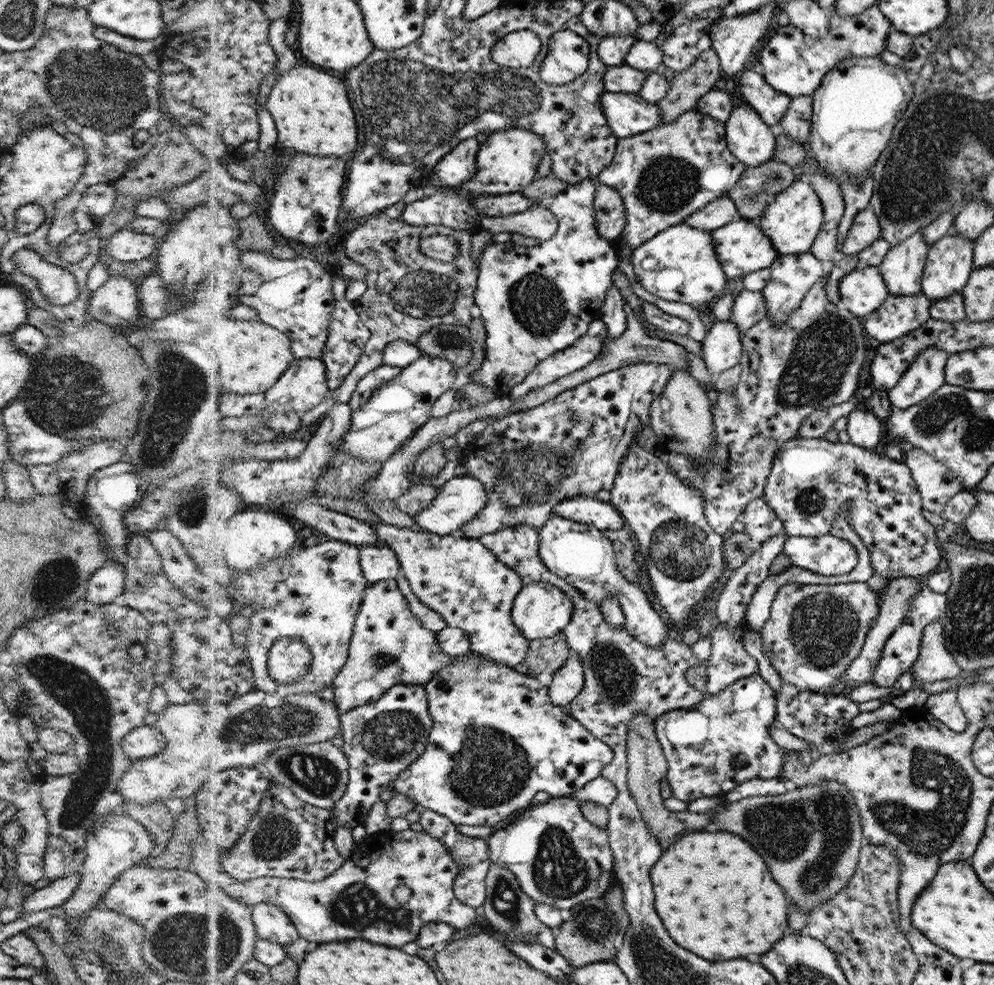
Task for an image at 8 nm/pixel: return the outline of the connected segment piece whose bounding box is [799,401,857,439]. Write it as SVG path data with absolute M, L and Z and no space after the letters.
M851 401L836 404L834 407L816 411L804 420L800 428L799 437L802 439L823 439L823 437L833 430L834 422L838 418L844 418L854 412L857 407Z

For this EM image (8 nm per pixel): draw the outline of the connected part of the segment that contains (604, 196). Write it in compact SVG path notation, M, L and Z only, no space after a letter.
M599 183L595 188L595 220L599 234L606 240L620 238L626 224L626 208L622 196L612 187Z

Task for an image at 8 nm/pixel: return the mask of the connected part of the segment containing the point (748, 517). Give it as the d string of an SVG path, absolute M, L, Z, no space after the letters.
M762 497L752 500L747 505L741 520L745 524L746 533L750 535L756 547L760 547L764 541L783 531L782 521Z

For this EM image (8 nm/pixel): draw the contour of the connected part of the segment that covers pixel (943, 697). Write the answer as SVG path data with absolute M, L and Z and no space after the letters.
M952 689L933 694L927 698L924 705L932 716L939 718L954 732L964 732L967 727L967 717L957 700L957 691Z

